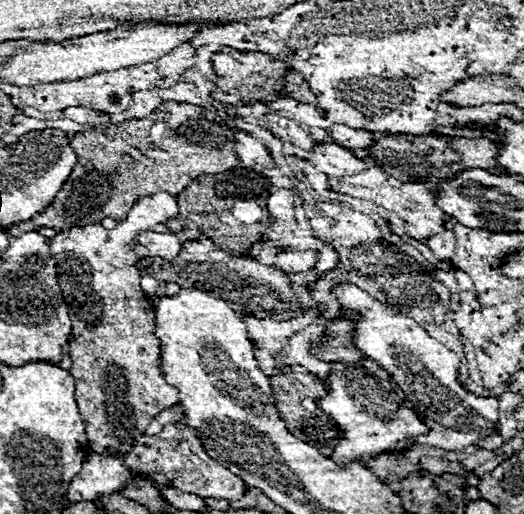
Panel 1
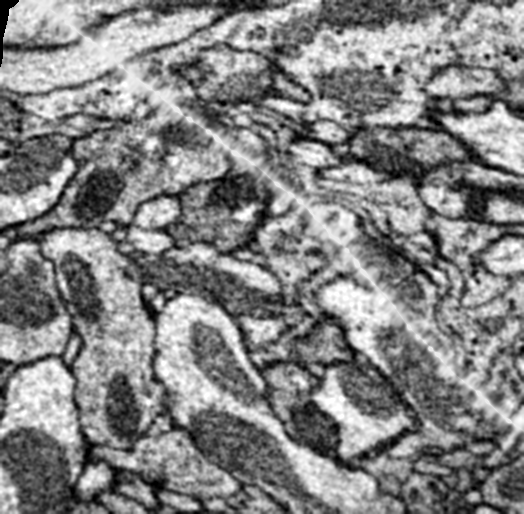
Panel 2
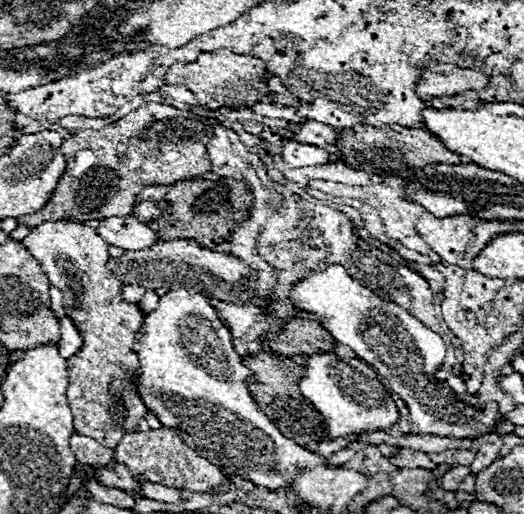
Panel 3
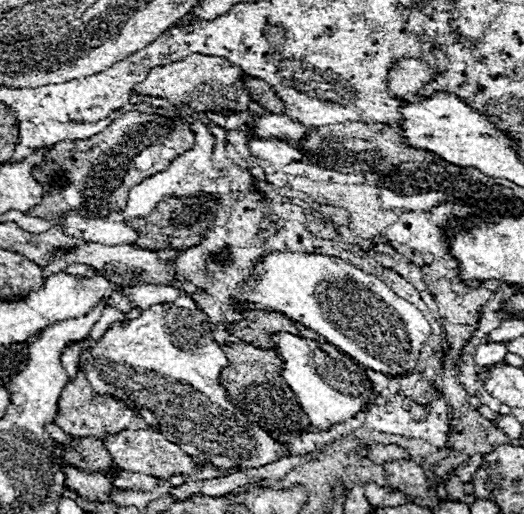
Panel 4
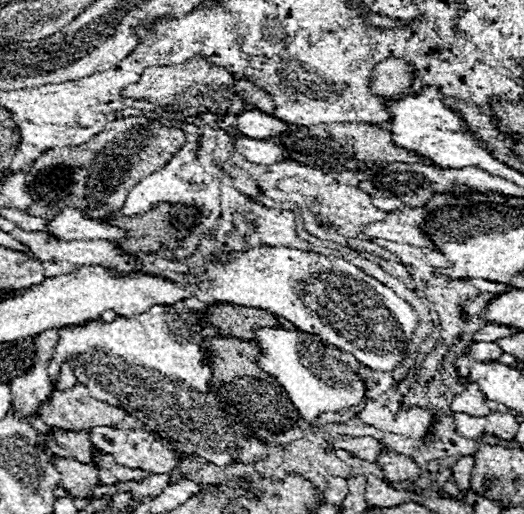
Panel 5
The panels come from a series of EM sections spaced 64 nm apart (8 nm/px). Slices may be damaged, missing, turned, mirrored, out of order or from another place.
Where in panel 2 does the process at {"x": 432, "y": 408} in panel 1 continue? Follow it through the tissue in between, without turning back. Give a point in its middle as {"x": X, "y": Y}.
{"x": 422, "y": 366}

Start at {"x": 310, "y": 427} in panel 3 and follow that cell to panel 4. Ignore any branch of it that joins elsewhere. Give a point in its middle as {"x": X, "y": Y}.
{"x": 254, "y": 383}

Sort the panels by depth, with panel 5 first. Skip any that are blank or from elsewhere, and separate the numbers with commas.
5, 4, 3, 2, 1

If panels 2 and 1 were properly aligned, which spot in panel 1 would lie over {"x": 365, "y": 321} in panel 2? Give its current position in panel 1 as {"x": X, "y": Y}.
{"x": 360, "y": 317}

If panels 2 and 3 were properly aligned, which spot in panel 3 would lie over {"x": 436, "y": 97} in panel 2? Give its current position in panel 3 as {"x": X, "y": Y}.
{"x": 441, "y": 101}

